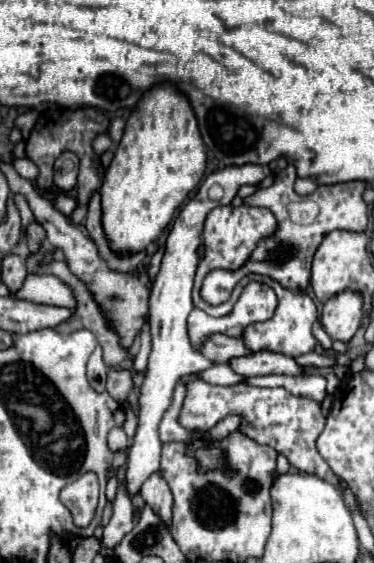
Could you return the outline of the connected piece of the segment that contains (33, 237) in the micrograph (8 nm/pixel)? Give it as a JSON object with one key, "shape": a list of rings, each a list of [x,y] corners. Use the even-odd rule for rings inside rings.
{"shape":[[[37,222],[29,224],[29,226],[25,228],[25,238],[27,238],[27,244],[29,244],[29,246],[35,246],[35,250],[39,250],[41,242],[45,240],[43,226],[41,226],[41,224],[37,224]]]}

